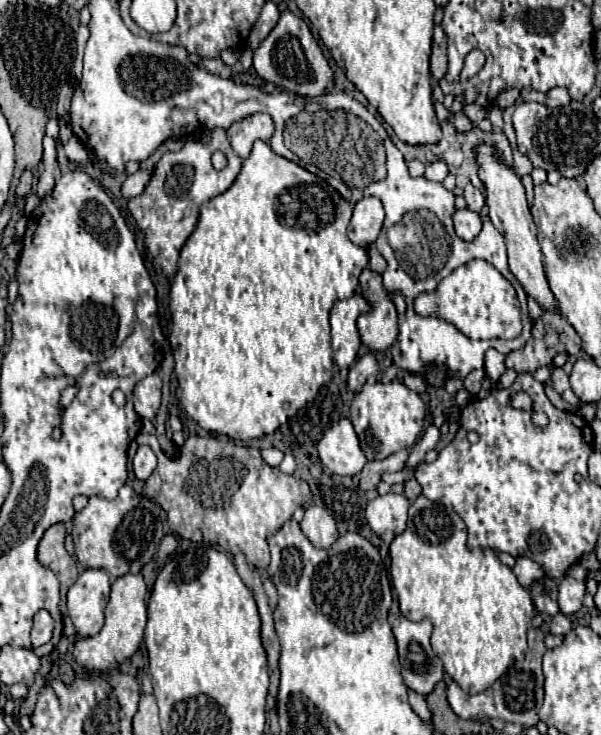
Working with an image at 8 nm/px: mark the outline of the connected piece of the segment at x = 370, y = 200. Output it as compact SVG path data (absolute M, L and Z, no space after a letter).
M363 197L361 201L357 201L357 205L353 209L347 237L355 245L367 249L377 239L383 219L385 219L385 213L383 213L381 201L377 197Z

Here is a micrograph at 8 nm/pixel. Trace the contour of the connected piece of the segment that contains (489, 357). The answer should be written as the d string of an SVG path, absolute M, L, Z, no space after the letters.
M489 349L485 353L485 371L489 379L499 381L499 377L505 373L505 355L497 349Z

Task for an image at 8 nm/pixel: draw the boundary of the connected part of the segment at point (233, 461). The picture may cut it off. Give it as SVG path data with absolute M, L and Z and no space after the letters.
M139 435L139 441L147 441L151 447L155 447L155 455L159 459L155 471L145 483L145 495L153 497L167 513L169 529L183 539L191 541L209 541L217 545L225 545L229 553L243 553L251 565L257 569L265 569L269 565L269 547L267 537L273 535L283 527L285 521L289 521L297 507L311 503L311 489L303 479L295 479L293 475L281 473L279 467L269 467L257 447L247 445L235 445L231 439L225 437L189 437L185 445L181 447L181 455L177 459L167 457L155 435Z

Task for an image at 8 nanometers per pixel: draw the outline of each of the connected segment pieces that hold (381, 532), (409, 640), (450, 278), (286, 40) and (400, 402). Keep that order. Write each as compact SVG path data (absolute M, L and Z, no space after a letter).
M387 493L367 503L365 519L373 533L377 533L385 543L391 543L393 537L403 533L405 529L407 509L409 509L407 497L399 493Z
M397 617L393 621L393 635L397 641L397 649L399 649L399 661L401 661L401 675L403 681L409 689L415 689L421 695L427 695L433 691L433 687L441 681L443 677L443 665L439 661L439 657L435 657L431 645L429 645L429 637L431 637L431 629L433 625L423 619L423 621L409 621L405 617Z
M473 259L447 275L431 293L420 294L415 311L422 316L441 317L469 339L515 339L519 337L519 301L513 285L487 261Z
M291 11L281 13L279 23L259 45L253 55L253 67L265 81L285 87L301 97L321 97L327 93L327 87L333 85L333 69L325 59L321 45L313 37L307 23Z
M397 379L389 383L377 381L373 385L365 385L363 391L355 395L351 409L349 409L351 423L355 425L357 437L369 461L385 459L401 449L411 449L425 429L423 427L425 411L427 407L423 399Z

